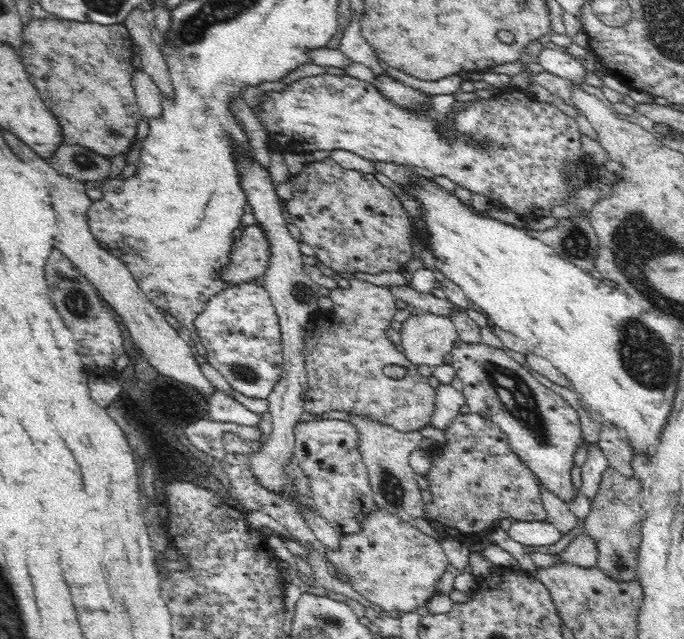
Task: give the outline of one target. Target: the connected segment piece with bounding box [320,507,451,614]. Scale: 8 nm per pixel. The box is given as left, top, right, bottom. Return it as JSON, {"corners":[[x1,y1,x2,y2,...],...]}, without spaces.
{"corners":[[390,509,370,511,362,521,361,531,353,534,344,534,337,549,320,548,329,564,347,576,347,582,358,594,366,600,380,606,388,612,416,612,420,606,426,606,428,600,438,594,438,578,450,570,450,560,446,557,440,541,420,531,412,522,408,523,393,514]]}

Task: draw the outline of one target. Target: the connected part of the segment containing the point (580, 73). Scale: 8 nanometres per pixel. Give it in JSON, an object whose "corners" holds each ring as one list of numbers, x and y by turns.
{"corners":[[544,46,537,62,542,65,544,71,574,83,582,82,588,75,584,65,563,49,557,51]]}

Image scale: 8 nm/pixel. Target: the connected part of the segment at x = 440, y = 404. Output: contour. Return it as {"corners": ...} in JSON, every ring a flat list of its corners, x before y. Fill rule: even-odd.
{"corners":[[440,384,435,390,435,410,430,426,444,430,448,423,452,423,461,414,462,406,467,406,467,402,464,395,451,385]]}

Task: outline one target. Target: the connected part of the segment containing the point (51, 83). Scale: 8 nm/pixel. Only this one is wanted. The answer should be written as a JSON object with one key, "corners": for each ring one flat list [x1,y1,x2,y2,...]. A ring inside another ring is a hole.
{"corners":[[34,18,24,24,21,36,24,42,18,50,24,68,32,81,40,99,56,115,60,123,63,140,70,145,80,145,106,158,116,154,128,154,136,133,136,126,142,120,142,114,136,114,132,106,136,103,136,93,132,85,134,60,132,44,135,43,130,31,124,24,102,25,96,22,70,22,64,19]]}

